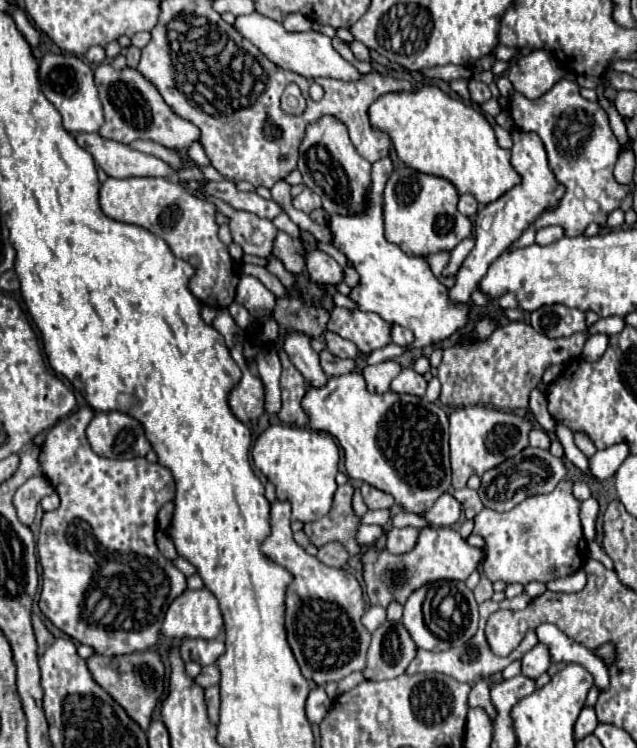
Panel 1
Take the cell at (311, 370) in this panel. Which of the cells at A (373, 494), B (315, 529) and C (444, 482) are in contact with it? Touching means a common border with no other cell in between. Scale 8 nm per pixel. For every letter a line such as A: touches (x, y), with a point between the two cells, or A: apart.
A: apart
B: apart
C: touches (317, 387)

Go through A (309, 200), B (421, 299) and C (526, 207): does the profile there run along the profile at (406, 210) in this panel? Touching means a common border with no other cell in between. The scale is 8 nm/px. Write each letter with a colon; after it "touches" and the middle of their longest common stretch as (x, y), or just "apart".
A: apart
B: touches (383, 223)
C: touches (472, 227)

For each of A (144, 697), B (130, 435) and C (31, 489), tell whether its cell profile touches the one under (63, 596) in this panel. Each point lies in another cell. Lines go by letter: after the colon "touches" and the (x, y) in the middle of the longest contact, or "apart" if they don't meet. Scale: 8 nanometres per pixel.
A: touches (123, 654)
B: touches (103, 455)
C: touches (49, 482)

